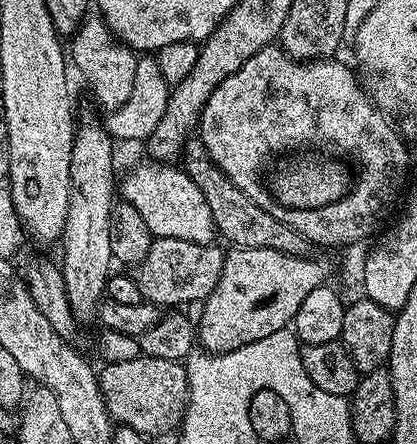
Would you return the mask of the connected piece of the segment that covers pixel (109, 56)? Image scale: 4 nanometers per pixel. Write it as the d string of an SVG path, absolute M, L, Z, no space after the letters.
M100 17L86 18L85 22L73 32L71 42L73 44L68 44L67 47L68 58L72 62L73 59L77 62L78 73L89 82L90 89L105 106L104 110L110 112L119 109L123 101L131 97L131 89L135 89L135 65L138 56L133 48L122 43Z

